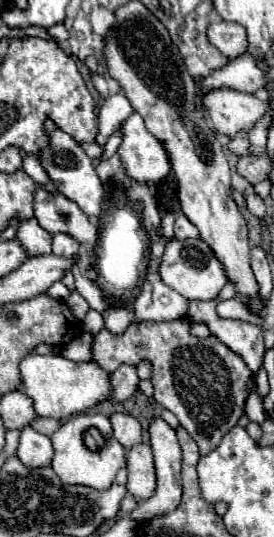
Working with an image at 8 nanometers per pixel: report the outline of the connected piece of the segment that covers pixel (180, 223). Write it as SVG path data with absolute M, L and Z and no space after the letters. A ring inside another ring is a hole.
M179 214L175 220L175 238L185 240L185 238L199 238L199 230L183 216Z

